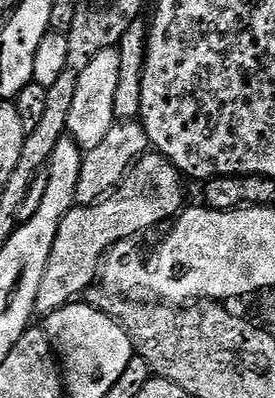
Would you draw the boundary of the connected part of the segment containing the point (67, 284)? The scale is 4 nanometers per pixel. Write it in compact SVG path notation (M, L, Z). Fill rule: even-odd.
M147 151L134 163L121 186L96 205L75 204L73 209L64 215L60 223L60 231L56 231L56 243L52 243L52 255L48 255L48 267L44 271L44 279L40 279L40 291L36 291L35 314L49 315L71 304L72 299L78 299L86 290L95 284L98 276L98 266L103 255L116 243L137 238L137 233L158 225L161 221L169 222L177 218L184 208L182 202L182 184L184 178L178 169L157 151Z

